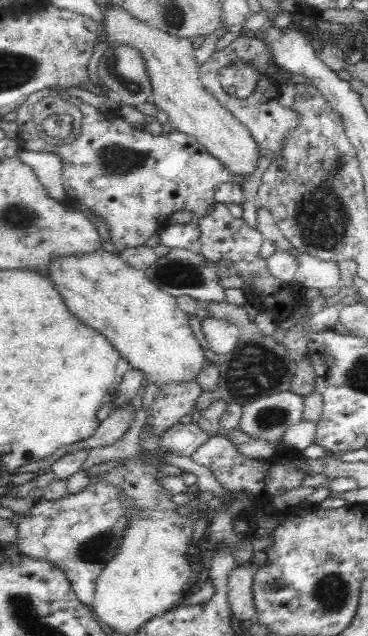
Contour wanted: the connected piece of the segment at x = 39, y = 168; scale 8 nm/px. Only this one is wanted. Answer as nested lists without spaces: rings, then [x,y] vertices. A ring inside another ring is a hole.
[[[25,149],[18,150],[17,155],[36,173],[40,184],[45,186],[48,196],[61,202],[66,199],[65,188],[61,181],[62,157],[58,153]]]

